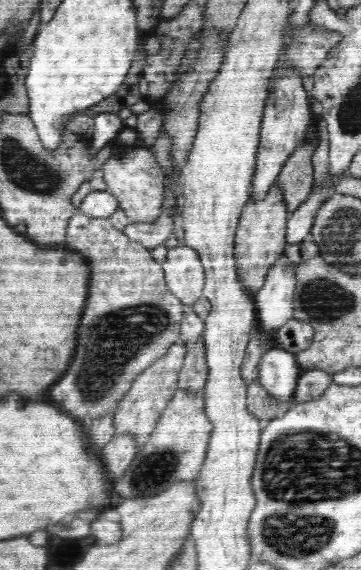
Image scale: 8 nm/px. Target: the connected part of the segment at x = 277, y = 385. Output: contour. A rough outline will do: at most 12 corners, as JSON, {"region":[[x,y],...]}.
{"region":[[273,346],[257,379],[288,400],[302,372],[295,354]]}

